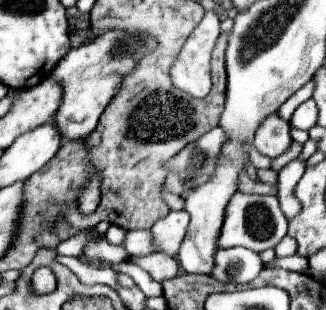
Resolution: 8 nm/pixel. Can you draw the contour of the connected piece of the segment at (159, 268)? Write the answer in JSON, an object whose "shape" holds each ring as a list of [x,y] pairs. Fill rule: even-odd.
{"shape":[[[163,254],[137,256],[137,258],[131,258],[129,262],[141,266],[143,270],[147,270],[147,272],[151,274],[151,278],[157,280],[157,282],[175,278],[177,272],[179,272],[179,264],[177,264],[177,260],[169,260],[169,256],[163,256]]]}

